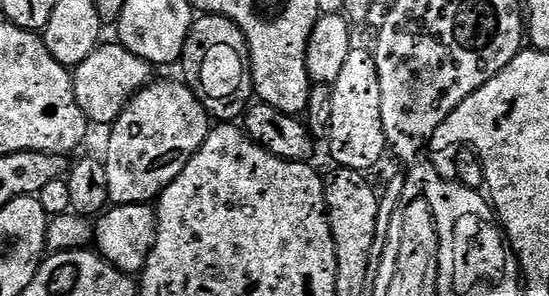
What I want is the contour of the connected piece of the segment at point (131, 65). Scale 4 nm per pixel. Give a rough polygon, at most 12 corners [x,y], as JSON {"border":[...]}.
{"border":[[101,43],[72,73],[78,107],[111,126],[153,66]]}

